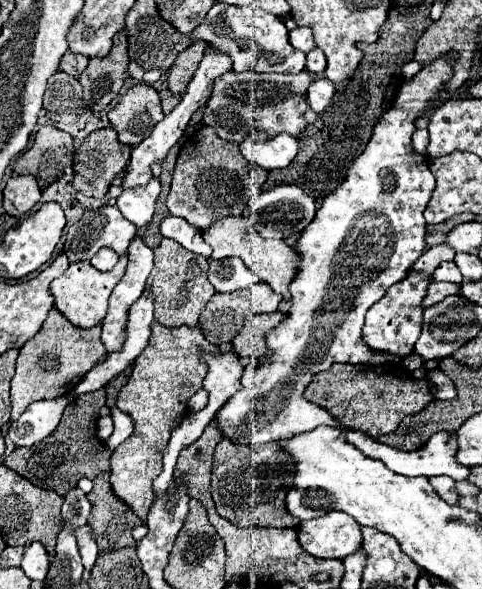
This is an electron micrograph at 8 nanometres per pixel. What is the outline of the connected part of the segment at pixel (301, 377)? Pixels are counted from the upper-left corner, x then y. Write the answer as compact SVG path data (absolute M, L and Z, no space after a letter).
M457 52L435 58L429 66L421 68L411 82L405 82L391 110L387 110L379 122L375 124L373 136L365 148L365 152L349 166L345 180L325 196L321 208L317 210L313 222L305 228L297 244L293 246L297 254L297 272L289 284L291 300L285 310L285 320L267 332L267 354L257 358L251 366L245 368L241 384L243 388L233 394L215 414L217 428L225 438L233 444L265 444L271 440L285 440L291 434L301 434L315 430L321 424L337 426L343 430L339 422L333 422L333 416L321 406L303 398L305 388L313 380L315 374L325 372L335 362L343 364L385 364L399 362L393 354L375 354L373 350L365 350L361 342L361 326L365 322L367 310L383 298L389 286L403 280L413 266L413 262L425 252L425 218L423 210L431 200L435 188L435 176L429 170L429 160L423 154L417 154L411 146L411 136L415 132L415 120L439 100L439 92L453 78L453 66L457 60Z

